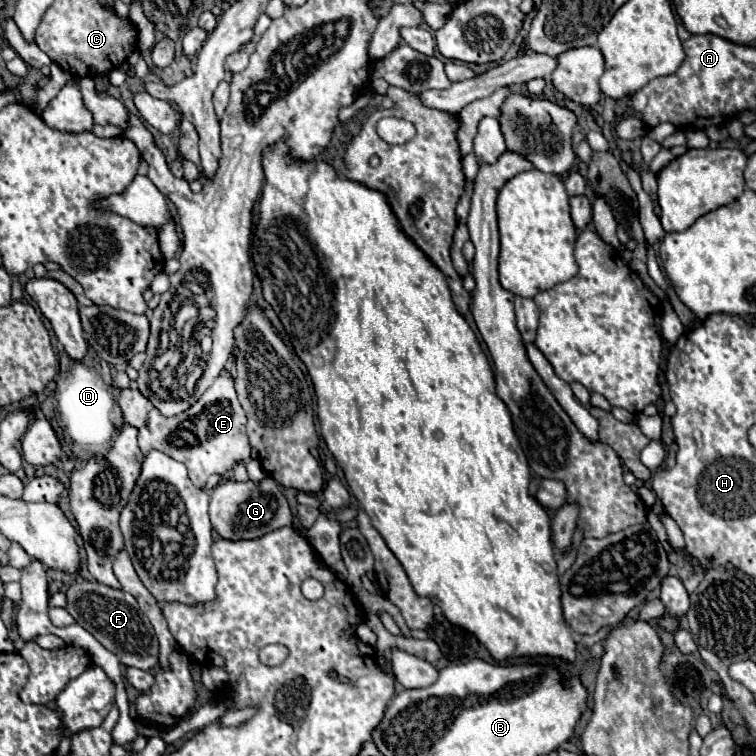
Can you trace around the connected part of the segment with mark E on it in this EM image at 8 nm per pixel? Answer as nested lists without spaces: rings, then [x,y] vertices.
[[[220,374],[214,384],[200,396],[196,404],[176,416],[162,416],[156,408],[150,410],[146,426],[140,428],[138,444],[144,454],[160,450],[188,468],[190,480],[204,488],[210,474],[226,474],[236,462],[250,462],[250,444],[246,436],[246,414],[238,402],[234,380],[230,374]]]

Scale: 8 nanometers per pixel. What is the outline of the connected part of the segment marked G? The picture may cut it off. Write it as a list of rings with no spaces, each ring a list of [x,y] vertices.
[[[270,476],[262,478],[260,482],[226,480],[224,484],[218,484],[210,494],[210,520],[212,526],[218,530],[218,536],[232,540],[248,540],[260,538],[282,526],[290,526],[292,510],[282,492],[282,486]]]

